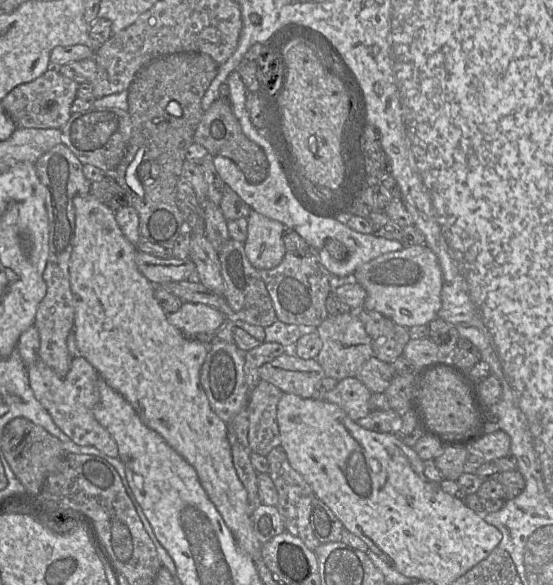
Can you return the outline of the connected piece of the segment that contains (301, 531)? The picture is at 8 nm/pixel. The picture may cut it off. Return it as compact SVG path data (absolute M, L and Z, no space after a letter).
M281 445L274 447L266 458L269 463L268 474L270 475L278 493L276 508L282 516L286 531L301 539L308 549L315 551L321 544L314 536L309 523L309 515L315 494L314 491L301 474L294 470L290 465L287 454Z

